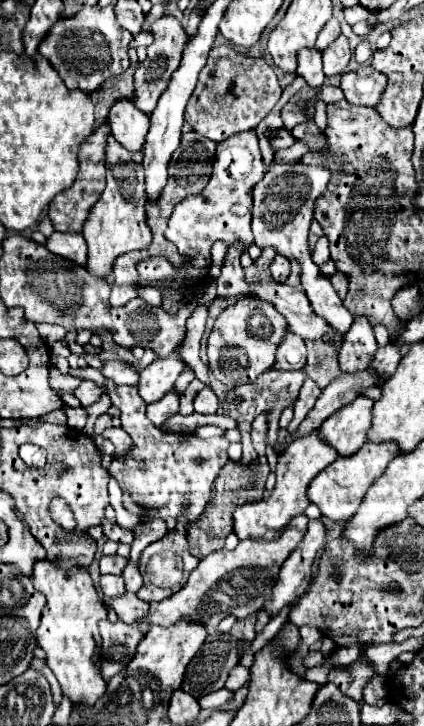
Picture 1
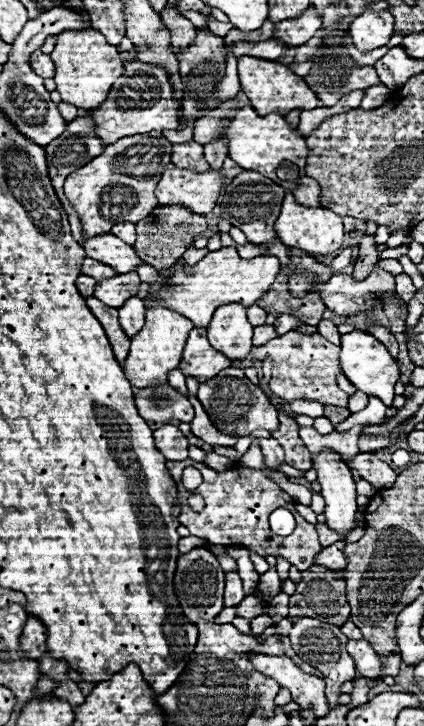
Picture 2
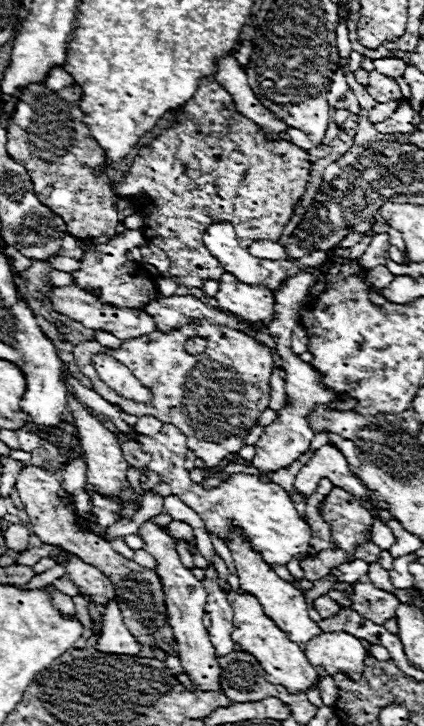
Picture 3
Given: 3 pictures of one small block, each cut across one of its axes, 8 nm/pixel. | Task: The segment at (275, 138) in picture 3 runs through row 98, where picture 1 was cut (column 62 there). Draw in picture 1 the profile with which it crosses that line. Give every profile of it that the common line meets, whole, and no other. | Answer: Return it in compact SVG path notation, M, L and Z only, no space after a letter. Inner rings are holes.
M54 232L48 238L46 248L78 266L86 266L86 242L80 232Z

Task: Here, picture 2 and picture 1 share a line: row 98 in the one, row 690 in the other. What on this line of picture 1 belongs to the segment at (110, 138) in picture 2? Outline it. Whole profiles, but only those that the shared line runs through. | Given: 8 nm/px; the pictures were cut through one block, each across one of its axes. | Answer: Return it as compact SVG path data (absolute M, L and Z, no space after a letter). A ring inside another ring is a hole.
M178 622L170 628L150 626L148 634L140 640L138 650L130 660L130 664L126 666L126 670L144 670L148 676L158 680L160 692L174 692L180 688L186 666L196 656L198 648L204 644L204 638L206 638L206 628L204 624L198 622Z

